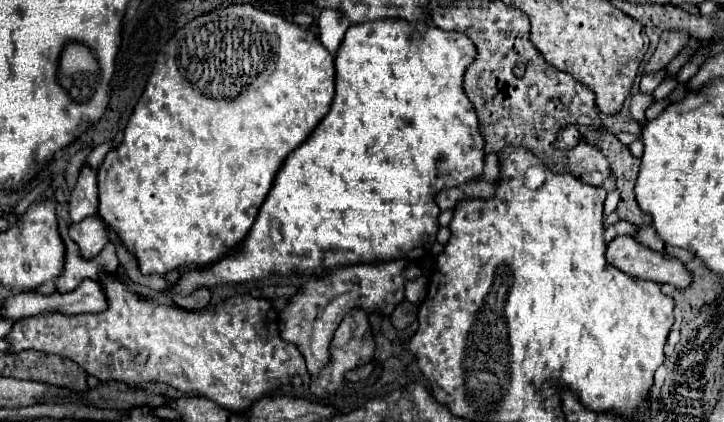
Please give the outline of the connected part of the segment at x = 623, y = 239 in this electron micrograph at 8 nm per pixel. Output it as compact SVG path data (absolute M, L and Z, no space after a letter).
M616 236L606 250L606 258L622 272L640 280L652 280L658 284L674 284L676 288L688 288L692 282L686 266L672 256L654 252L632 236Z

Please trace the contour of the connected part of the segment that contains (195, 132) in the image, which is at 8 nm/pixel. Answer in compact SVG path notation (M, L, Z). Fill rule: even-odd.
M252 4L196 16L158 52L122 144L98 168L98 214L120 234L144 276L164 276L178 264L212 264L246 238L280 164L328 114L332 98L334 56L310 30Z

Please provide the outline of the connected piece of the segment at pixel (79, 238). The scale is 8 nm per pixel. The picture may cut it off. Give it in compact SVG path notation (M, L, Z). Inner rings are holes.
M84 218L80 224L70 224L70 238L78 244L82 258L92 260L108 242L104 224L98 218Z

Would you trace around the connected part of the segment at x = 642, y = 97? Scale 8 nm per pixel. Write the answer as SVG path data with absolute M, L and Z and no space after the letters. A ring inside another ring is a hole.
M644 92L634 94L634 96L632 96L632 102L630 102L630 114L632 114L632 118L634 118L636 122L646 122L644 112L646 112L646 108L648 108L652 102L654 102L652 94L644 94Z

